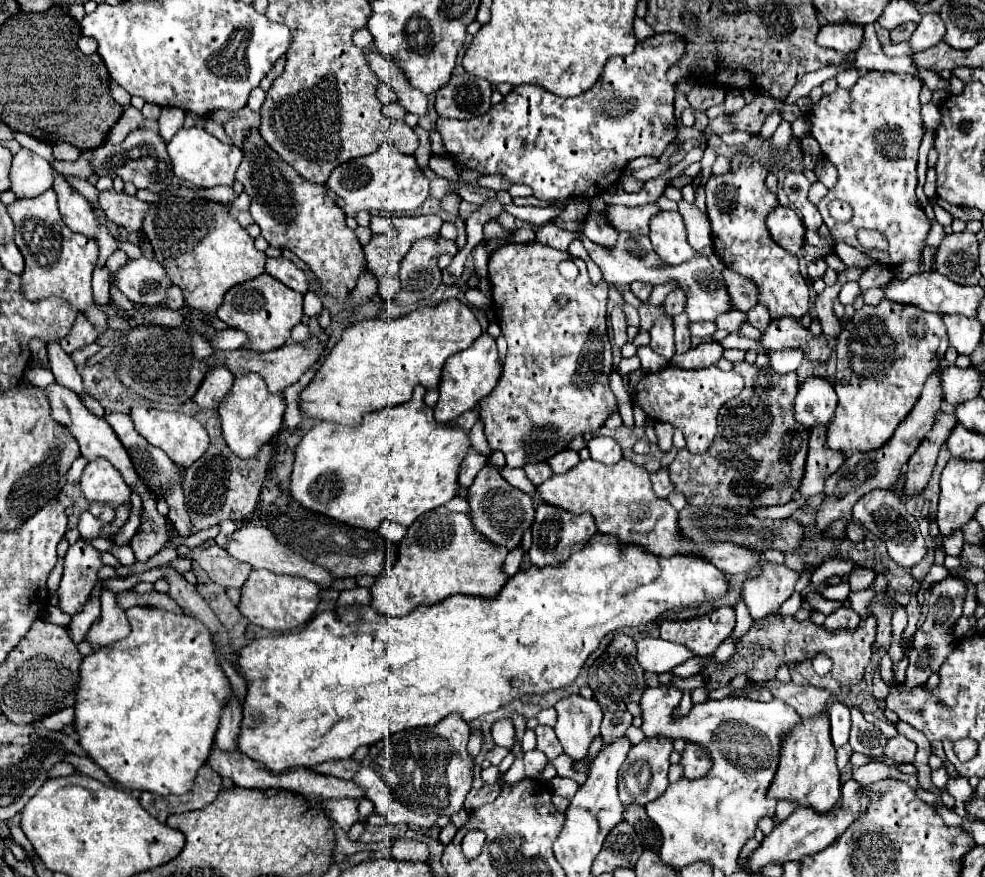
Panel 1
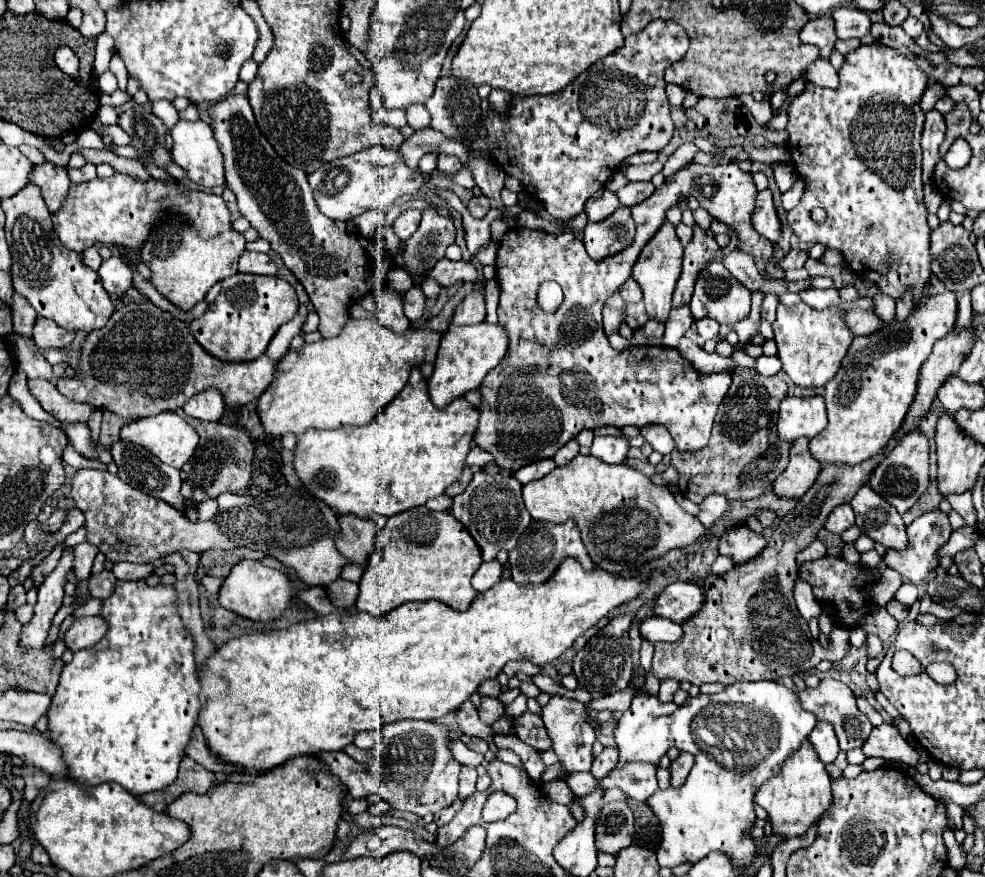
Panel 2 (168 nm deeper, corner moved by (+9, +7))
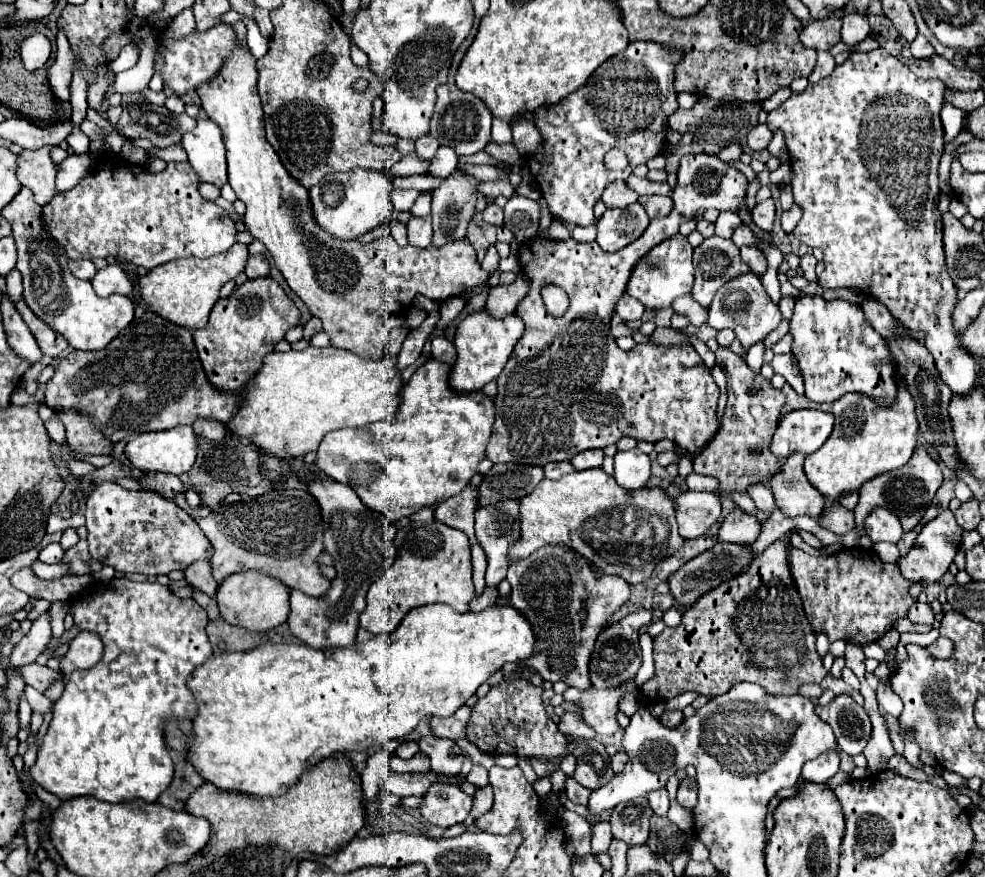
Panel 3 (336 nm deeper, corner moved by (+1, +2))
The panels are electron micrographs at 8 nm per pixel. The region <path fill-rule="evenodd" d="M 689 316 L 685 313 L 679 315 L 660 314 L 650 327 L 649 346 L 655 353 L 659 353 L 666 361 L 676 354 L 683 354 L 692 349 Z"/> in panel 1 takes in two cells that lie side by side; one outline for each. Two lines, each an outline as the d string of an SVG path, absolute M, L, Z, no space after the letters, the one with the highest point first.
M662 313L650 327L649 346L655 353L659 353L666 361L671 362L676 355L674 326L672 315Z
M685 313L672 316L676 354L683 354L692 349L689 316Z

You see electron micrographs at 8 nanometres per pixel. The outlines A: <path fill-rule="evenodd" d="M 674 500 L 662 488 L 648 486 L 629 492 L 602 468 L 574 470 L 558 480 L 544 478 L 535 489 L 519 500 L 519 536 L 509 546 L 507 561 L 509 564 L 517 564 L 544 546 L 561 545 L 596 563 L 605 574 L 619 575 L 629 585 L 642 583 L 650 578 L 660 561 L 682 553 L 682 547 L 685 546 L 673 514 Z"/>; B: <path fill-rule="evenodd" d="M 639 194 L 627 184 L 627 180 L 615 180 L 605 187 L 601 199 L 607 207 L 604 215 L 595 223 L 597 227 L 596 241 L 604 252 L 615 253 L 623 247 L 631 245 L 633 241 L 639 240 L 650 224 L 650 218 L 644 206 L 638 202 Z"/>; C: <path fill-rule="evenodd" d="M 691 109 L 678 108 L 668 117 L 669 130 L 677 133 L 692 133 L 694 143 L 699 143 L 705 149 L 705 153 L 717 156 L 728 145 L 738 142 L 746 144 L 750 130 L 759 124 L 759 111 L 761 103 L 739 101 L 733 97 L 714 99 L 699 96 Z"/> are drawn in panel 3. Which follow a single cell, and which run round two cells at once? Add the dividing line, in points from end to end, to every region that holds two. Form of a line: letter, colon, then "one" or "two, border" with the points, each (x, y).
A: one
B: two, border (637, 202), (632, 201), (622, 207), (607, 208)
C: one

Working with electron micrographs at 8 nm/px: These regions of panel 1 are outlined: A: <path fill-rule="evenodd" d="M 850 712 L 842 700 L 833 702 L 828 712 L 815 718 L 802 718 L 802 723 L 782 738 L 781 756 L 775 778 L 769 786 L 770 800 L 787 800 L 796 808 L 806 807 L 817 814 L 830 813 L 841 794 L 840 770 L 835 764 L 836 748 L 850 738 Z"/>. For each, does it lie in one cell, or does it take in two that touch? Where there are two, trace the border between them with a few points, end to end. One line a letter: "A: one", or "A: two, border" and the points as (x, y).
A: two, border (827, 713), (830, 740), (836, 747)

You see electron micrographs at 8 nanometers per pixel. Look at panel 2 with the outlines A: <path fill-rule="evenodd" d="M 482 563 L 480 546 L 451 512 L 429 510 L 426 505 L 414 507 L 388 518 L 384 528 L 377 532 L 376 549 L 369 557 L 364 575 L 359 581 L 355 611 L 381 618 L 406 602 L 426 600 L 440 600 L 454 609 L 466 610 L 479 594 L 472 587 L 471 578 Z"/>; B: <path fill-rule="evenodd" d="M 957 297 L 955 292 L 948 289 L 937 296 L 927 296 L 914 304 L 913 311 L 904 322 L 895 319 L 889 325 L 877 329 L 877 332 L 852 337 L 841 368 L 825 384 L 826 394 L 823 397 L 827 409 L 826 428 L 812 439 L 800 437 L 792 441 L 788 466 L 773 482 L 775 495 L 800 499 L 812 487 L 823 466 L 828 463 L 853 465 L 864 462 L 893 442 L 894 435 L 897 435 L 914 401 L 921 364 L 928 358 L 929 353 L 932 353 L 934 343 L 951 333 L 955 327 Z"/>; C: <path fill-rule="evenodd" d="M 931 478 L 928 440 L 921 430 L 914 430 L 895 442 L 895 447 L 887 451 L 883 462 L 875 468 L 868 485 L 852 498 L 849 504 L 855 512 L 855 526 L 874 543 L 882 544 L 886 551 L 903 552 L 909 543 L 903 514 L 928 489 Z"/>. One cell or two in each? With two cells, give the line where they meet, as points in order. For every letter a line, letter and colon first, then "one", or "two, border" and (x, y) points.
A: one
B: two, border (810, 439), (808, 444), (809, 451), (822, 466)
C: two, border (868, 485), (886, 499), (902, 515)

